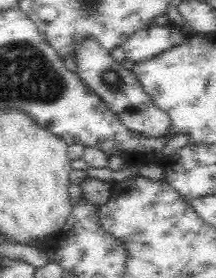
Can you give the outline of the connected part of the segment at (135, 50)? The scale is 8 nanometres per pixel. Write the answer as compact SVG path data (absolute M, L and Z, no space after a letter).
M151 24L144 30L136 31L121 45L126 59L135 64L142 63L185 41L180 27L175 25L157 26Z

